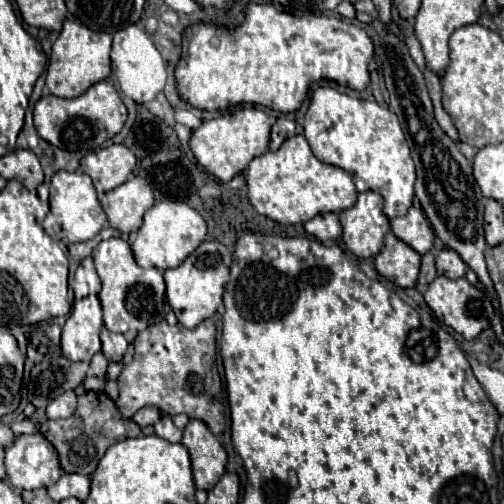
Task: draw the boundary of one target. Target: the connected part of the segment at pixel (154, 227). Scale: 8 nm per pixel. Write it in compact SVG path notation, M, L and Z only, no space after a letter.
M175 200L157 202L153 204L153 208L149 208L149 212L145 212L143 226L139 228L131 250L141 268L169 270L177 268L205 240L205 234L207 234L207 224L195 208Z

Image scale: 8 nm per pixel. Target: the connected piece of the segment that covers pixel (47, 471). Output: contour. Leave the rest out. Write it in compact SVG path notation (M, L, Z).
M43 434L17 436L5 450L5 468L11 486L21 490L53 486L61 478L57 450Z

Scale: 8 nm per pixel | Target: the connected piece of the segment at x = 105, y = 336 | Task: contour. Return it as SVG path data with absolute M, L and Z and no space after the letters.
M107 328L101 330L101 344L103 344L103 354L109 362L117 362L123 358L127 350L127 340L123 334L111 334Z

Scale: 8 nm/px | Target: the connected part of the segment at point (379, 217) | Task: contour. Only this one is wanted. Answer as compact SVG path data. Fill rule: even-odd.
M361 192L355 206L339 214L343 242L359 258L373 258L383 248L389 220L383 214L383 198L377 192Z

